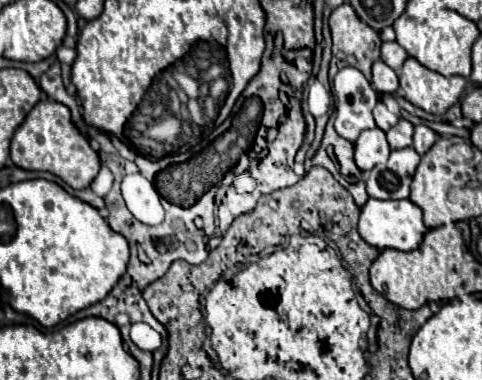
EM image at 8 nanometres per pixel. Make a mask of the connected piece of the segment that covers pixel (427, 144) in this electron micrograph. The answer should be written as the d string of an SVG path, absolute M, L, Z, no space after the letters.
M419 124L415 126L415 134L413 134L413 148L419 152L419 154L425 154L437 140L437 134L425 126L425 124Z

